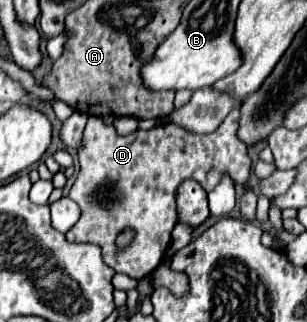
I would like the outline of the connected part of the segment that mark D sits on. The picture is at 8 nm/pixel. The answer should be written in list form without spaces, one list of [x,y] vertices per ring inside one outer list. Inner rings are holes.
[[[234,109],[218,127],[218,131],[210,135],[192,135],[172,123],[162,123],[152,131],[136,129],[128,135],[118,135],[116,129],[112,125],[104,125],[100,117],[88,117],[88,123],[84,129],[84,147],[78,153],[80,173],[68,195],[80,205],[82,217],[80,217],[80,223],[76,223],[76,227],[72,227],[72,231],[66,233],[66,239],[70,243],[98,245],[102,249],[104,263],[112,267],[116,273],[124,273],[132,279],[142,279],[144,275],[152,273],[160,265],[160,261],[164,259],[170,247],[172,229],[176,225],[176,189],[180,187],[182,181],[194,179],[202,185],[204,191],[212,191],[218,185],[224,171],[228,171],[234,183],[246,183],[250,179],[252,161],[246,153],[244,143],[236,135],[238,119],[240,119],[240,109]],[[124,229],[132,229],[134,239],[126,247],[118,247],[116,237]]]

